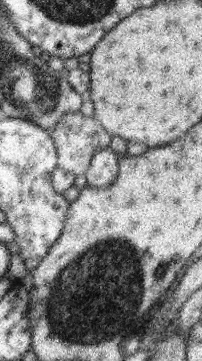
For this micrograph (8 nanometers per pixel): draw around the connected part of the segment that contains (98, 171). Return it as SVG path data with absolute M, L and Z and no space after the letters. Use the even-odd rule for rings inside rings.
M110 147L95 152L85 172L88 185L102 188L110 186L117 177L118 163L118 155Z

